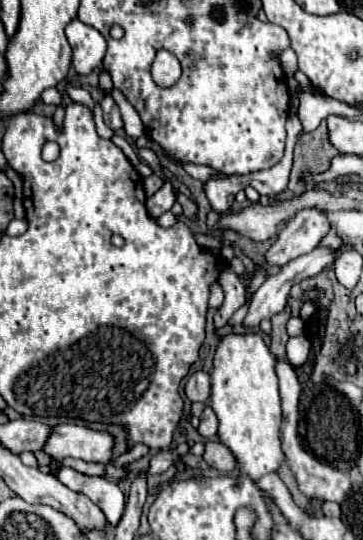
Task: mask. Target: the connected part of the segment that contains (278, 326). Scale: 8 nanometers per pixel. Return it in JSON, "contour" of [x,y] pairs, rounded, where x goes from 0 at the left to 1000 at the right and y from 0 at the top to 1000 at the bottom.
{"contour":[[[788,567],[771,581],[755,581],[749,593],[749,615],[744,615],[744,648],[755,652],[760,663],[788,663],[788,633],[793,633],[793,615],[788,615],[788,596],[799,589],[799,567]]]}

